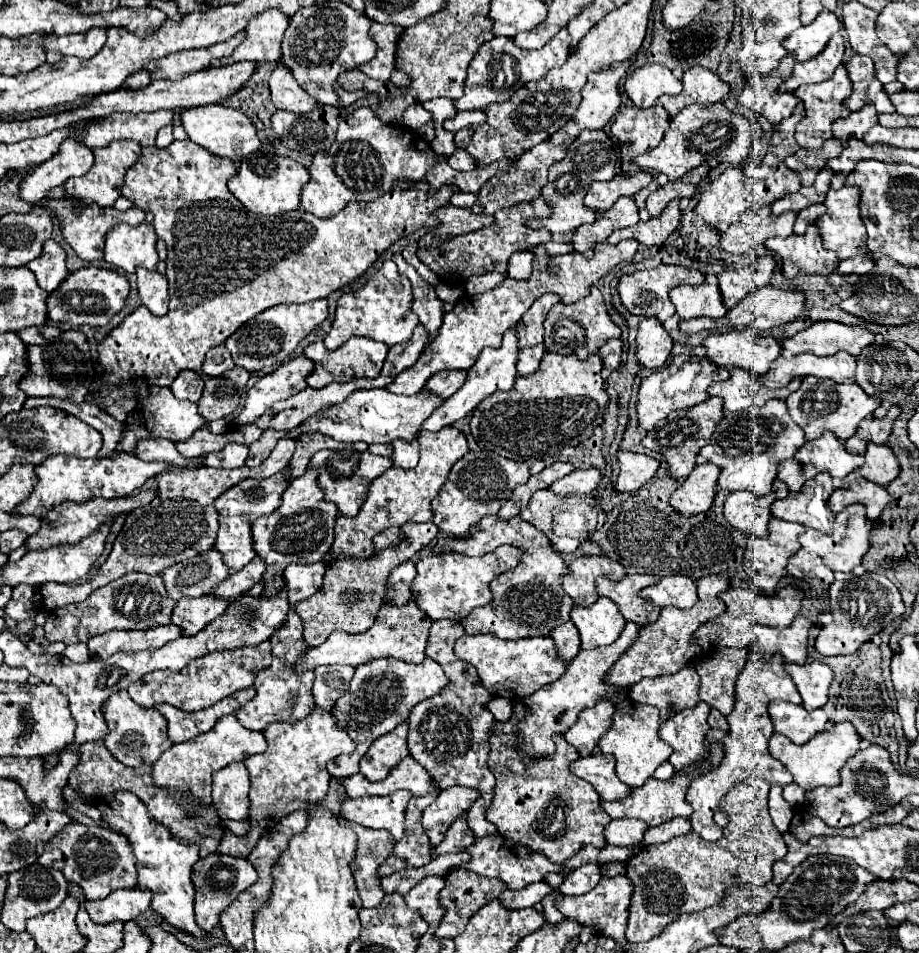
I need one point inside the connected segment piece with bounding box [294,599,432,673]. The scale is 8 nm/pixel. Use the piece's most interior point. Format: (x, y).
(401, 632)

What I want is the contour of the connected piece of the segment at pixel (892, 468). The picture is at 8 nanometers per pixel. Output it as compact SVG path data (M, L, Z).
M868 443L864 459L864 465L854 471L856 477L864 477L882 487L886 487L894 477L898 477L898 459L888 449L888 445Z

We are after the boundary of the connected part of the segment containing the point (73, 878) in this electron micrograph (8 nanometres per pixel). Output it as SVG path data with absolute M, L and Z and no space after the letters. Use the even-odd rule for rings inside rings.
M72 823L62 835L56 837L56 841L50 841L46 845L38 863L42 867L62 871L66 881L78 885L88 899L104 899L116 889L138 887L138 879L134 873L134 853L130 853L130 843L120 833L108 829L90 829Z

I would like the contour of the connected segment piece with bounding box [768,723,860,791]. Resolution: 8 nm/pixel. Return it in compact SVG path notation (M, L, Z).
M838 723L838 725L832 725L834 729L828 729L828 731L822 731L818 733L814 739L810 739L808 743L804 745L794 745L790 743L790 739L774 733L770 737L770 753L772 757L776 757L780 763L786 765L786 769L792 773L794 781L804 789L804 791L810 791L814 787L834 787L840 783L840 767L846 763L848 757L852 757L856 751L858 751L858 743L860 743L860 737L854 729L852 723Z

